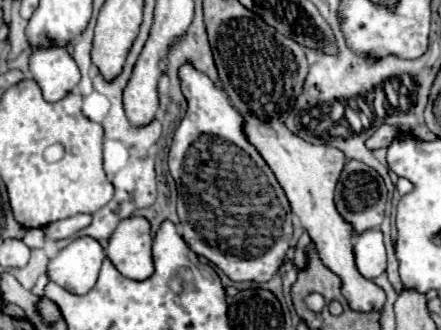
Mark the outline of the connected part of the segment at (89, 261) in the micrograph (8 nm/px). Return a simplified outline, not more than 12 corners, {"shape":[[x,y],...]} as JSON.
{"shape":[[78,237],[50,259],[46,275],[66,291],[94,287],[104,251]]}

